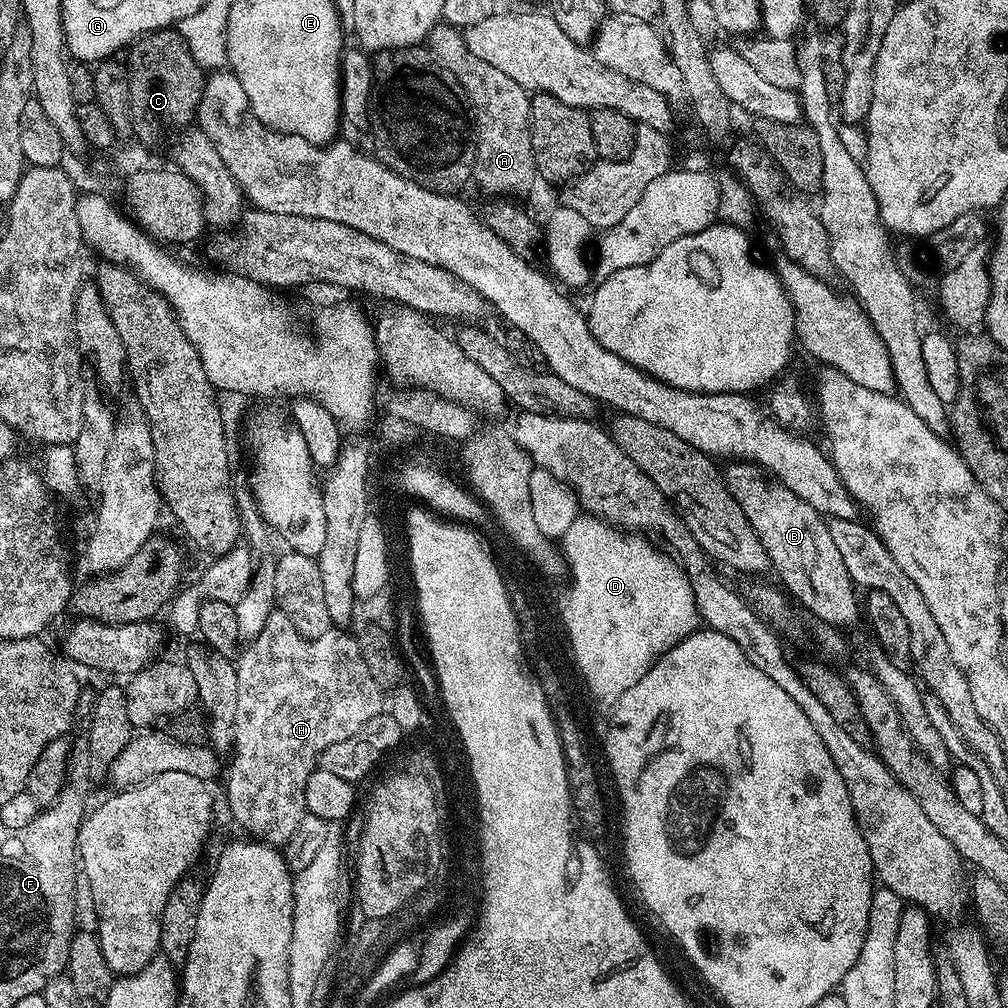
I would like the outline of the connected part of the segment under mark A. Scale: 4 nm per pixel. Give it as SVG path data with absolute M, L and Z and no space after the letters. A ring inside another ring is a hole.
M439 23L434 30L428 32L426 47L443 68L448 68L454 78L463 86L464 93L470 101L471 111L474 113L476 126L476 167L474 169L475 183L480 183L484 192L489 192L492 198L520 198L538 184L536 171L536 151L532 145L532 131L530 130L530 93L528 89L518 86L514 78L502 74L490 62L482 62L482 58L472 53L470 46L466 46L464 33L452 24Z

